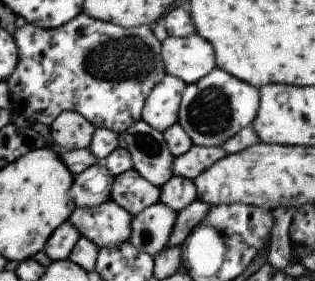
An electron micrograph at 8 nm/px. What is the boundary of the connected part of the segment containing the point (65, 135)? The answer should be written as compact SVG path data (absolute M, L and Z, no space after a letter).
M72 111L60 113L50 125L48 133L56 149L83 149L90 143L94 127Z

